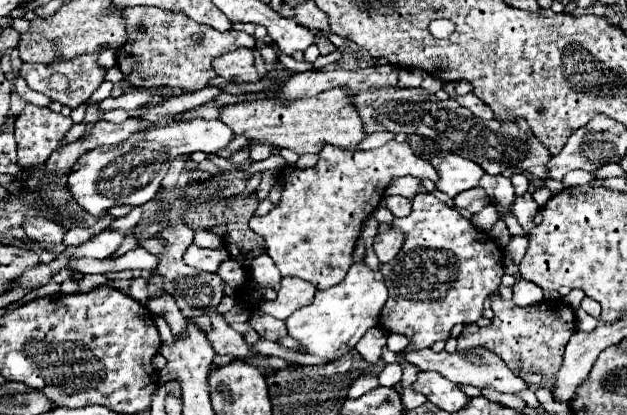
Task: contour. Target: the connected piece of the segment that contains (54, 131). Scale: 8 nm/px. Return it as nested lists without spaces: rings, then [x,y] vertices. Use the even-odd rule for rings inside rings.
[[[26,105],[16,117],[16,143],[20,169],[42,165],[50,153],[60,147],[72,119],[62,113],[52,113],[48,107]]]

